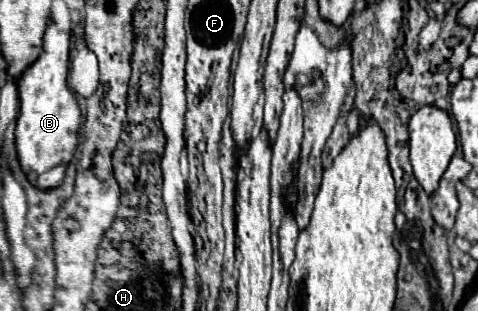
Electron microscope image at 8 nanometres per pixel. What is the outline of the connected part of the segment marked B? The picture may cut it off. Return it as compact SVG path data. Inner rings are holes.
M50 20L42 40L42 54L22 72L18 80L20 96L20 116L16 124L18 160L28 180L42 190L54 188L62 182L66 164L72 160L78 148L78 128L82 122L82 112L74 92L66 82L70 64L68 58L70 44L72 44L70 30L62 32Z

